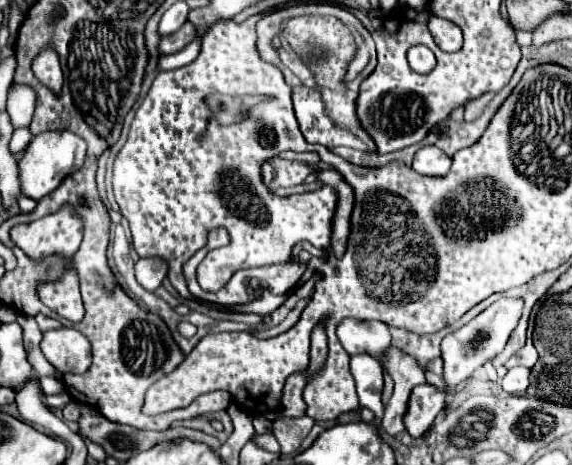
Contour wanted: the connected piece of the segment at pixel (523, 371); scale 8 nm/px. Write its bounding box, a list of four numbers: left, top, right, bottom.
[501,368,529,394]

